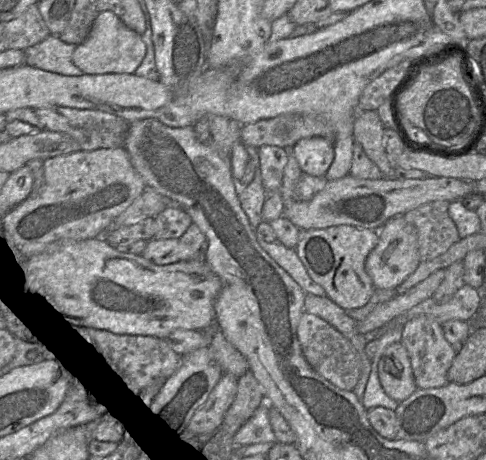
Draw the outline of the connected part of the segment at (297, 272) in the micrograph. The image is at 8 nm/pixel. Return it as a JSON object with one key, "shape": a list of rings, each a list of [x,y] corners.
{"shape":[[[256,234],[256,237],[263,250],[291,276],[305,294],[326,296],[322,286],[310,277],[294,248],[288,248],[277,240],[266,242],[258,234]]]}

